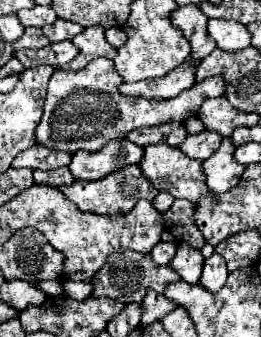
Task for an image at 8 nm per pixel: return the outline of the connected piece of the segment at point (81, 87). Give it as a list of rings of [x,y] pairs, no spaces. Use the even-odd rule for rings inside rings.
[[[97,58],[77,72],[55,70],[49,80],[45,114],[35,130],[35,142],[39,146],[49,146],[69,154],[75,154],[77,150],[97,152],[107,142],[127,138],[129,132],[145,126],[159,126],[165,122],[183,124],[191,116],[199,114],[199,108],[207,98],[219,98],[225,92],[221,78],[207,78],[201,84],[193,84],[189,90],[185,90],[185,94],[179,94],[169,102],[145,102],[145,98],[125,98],[123,94],[117,94],[117,86],[121,82],[123,80],[115,70],[113,60],[107,58]]]

